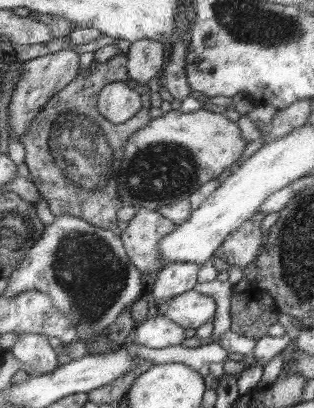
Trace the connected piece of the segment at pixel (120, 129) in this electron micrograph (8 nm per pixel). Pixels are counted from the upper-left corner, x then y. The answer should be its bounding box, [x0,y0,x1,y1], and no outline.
[21,53,152,233]

